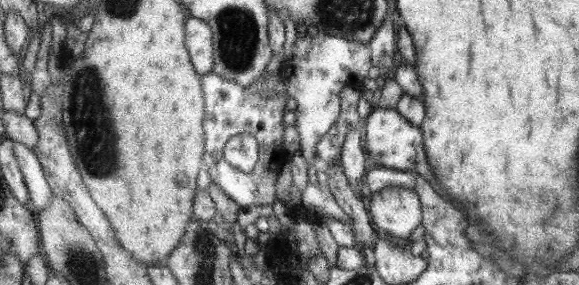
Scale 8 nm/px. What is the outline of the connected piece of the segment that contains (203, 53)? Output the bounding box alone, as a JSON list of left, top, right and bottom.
[188,17,215,74]

